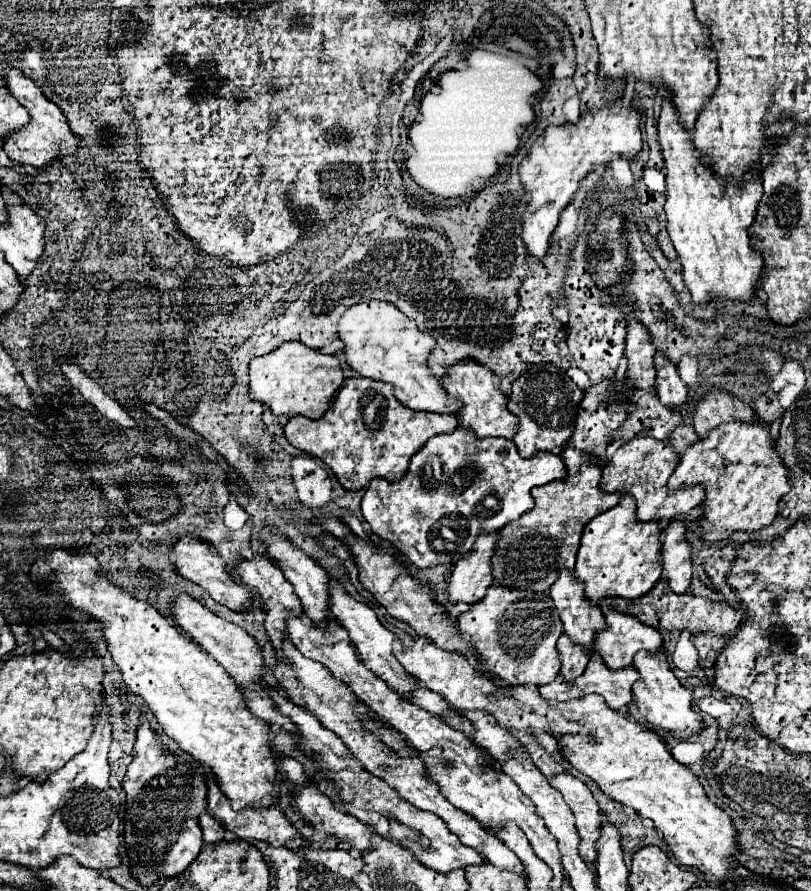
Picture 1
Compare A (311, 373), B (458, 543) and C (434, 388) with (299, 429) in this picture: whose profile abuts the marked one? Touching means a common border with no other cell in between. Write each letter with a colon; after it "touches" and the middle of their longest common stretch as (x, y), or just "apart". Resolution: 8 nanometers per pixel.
A: touches (325, 412)
B: touches (410, 459)
C: touches (400, 401)

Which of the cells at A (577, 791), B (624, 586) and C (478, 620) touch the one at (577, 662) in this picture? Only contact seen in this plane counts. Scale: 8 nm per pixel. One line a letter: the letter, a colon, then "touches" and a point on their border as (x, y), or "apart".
A: apart
B: apart
C: touches (559, 653)

